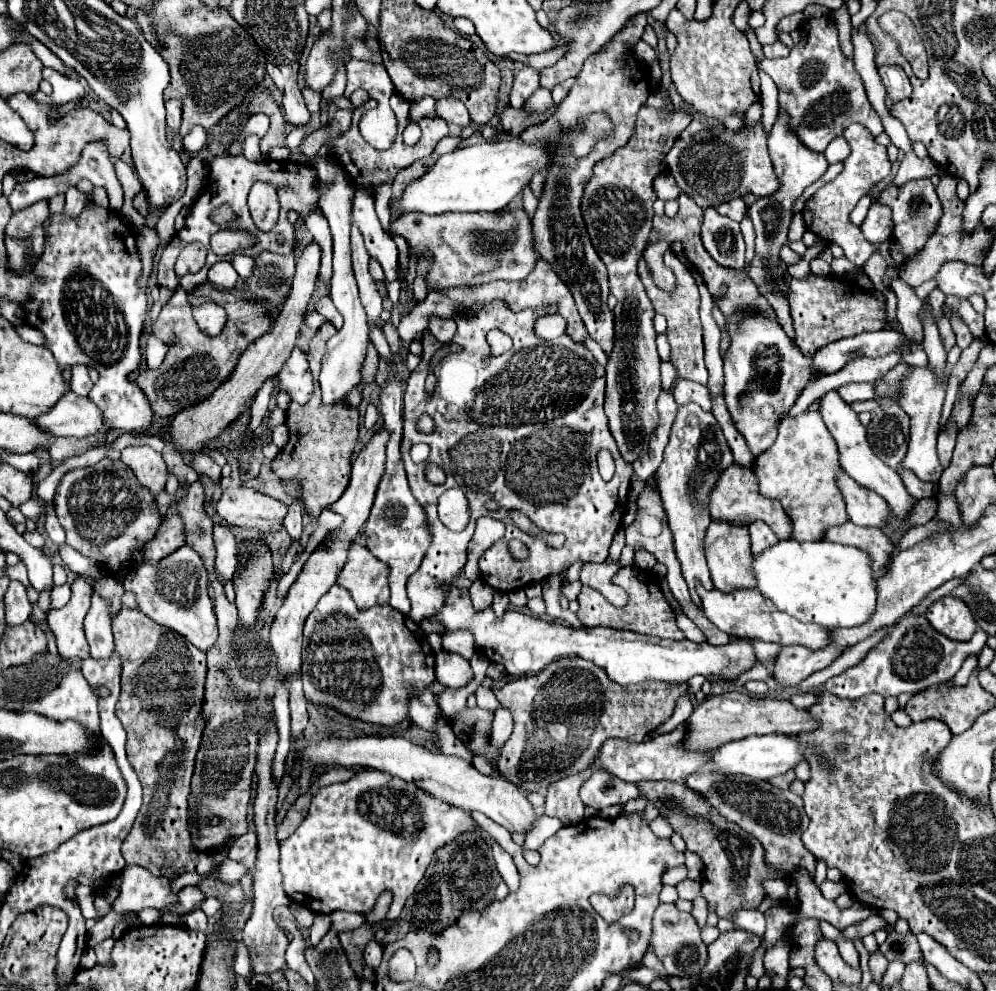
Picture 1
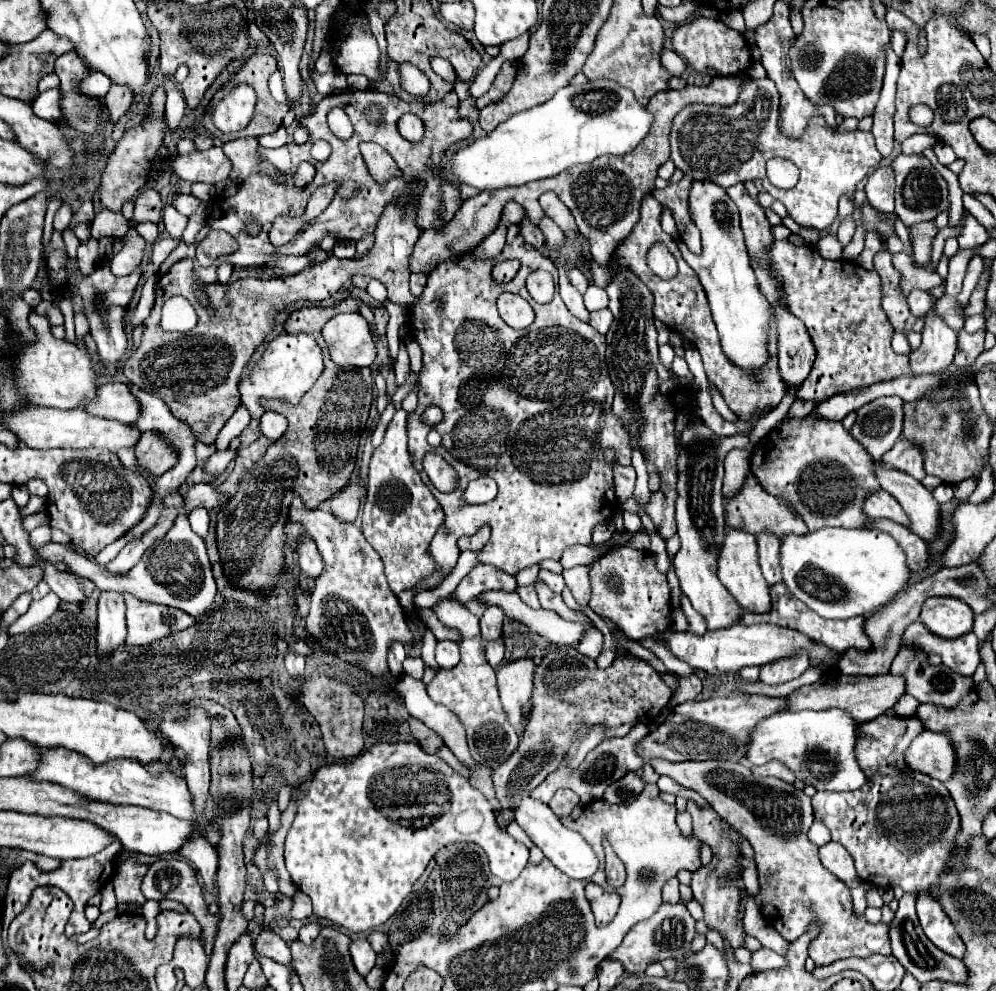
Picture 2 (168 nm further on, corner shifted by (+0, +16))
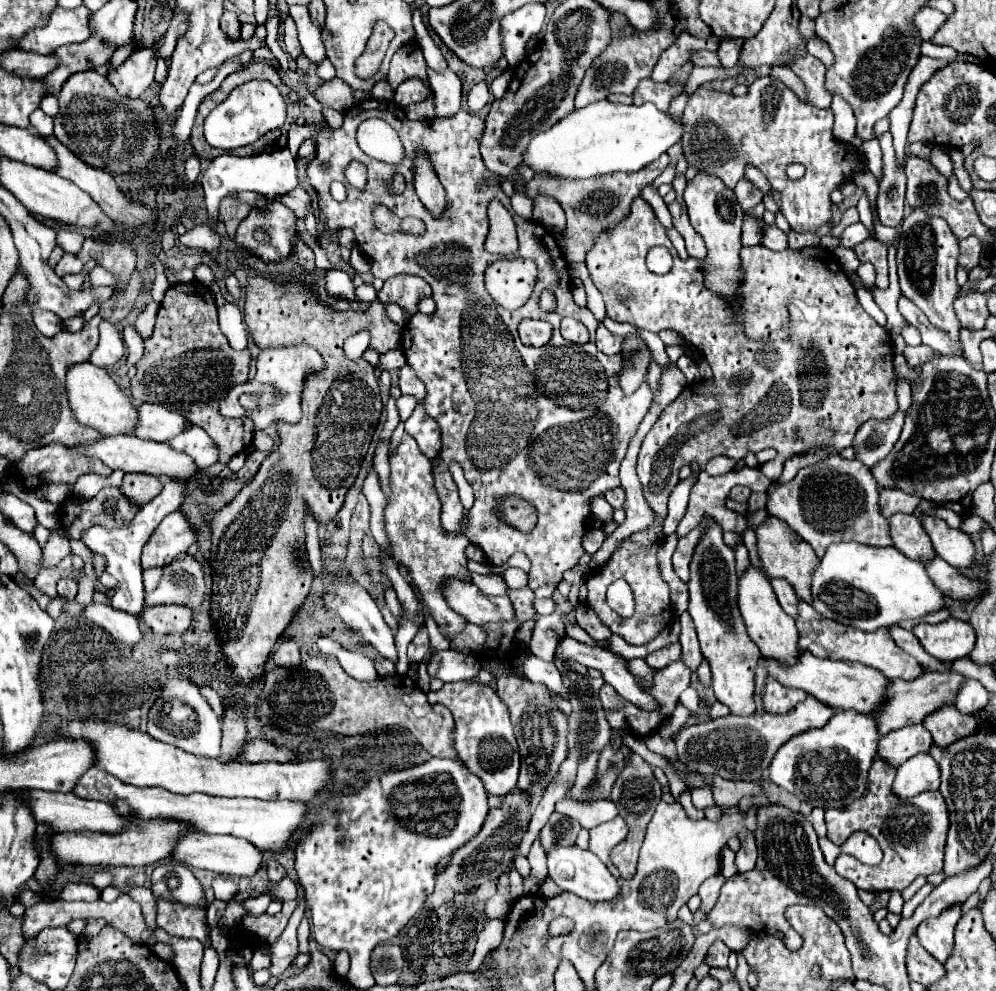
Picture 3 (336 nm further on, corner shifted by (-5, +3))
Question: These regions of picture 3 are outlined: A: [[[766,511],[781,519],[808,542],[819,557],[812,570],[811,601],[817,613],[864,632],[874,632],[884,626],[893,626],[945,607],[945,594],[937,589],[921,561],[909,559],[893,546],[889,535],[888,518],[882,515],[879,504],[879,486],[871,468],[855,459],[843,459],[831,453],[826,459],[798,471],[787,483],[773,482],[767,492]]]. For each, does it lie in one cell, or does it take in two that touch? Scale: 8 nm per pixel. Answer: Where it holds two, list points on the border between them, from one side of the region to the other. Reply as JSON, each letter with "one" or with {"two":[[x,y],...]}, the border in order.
{"A":{"two":[[892,546],[874,546],[854,541],[839,541],[833,542],[819,558]]}}

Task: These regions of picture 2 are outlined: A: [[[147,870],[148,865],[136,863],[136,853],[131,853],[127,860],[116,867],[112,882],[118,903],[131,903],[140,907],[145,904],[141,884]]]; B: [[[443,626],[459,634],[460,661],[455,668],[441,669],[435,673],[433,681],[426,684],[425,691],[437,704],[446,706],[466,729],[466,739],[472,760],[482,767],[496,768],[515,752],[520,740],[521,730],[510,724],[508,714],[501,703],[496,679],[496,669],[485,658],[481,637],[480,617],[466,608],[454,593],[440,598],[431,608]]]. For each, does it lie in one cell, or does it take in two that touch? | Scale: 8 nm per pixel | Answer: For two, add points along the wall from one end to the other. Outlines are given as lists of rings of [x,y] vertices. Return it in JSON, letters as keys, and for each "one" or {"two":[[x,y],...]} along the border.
{"A":"one","B":"one"}

